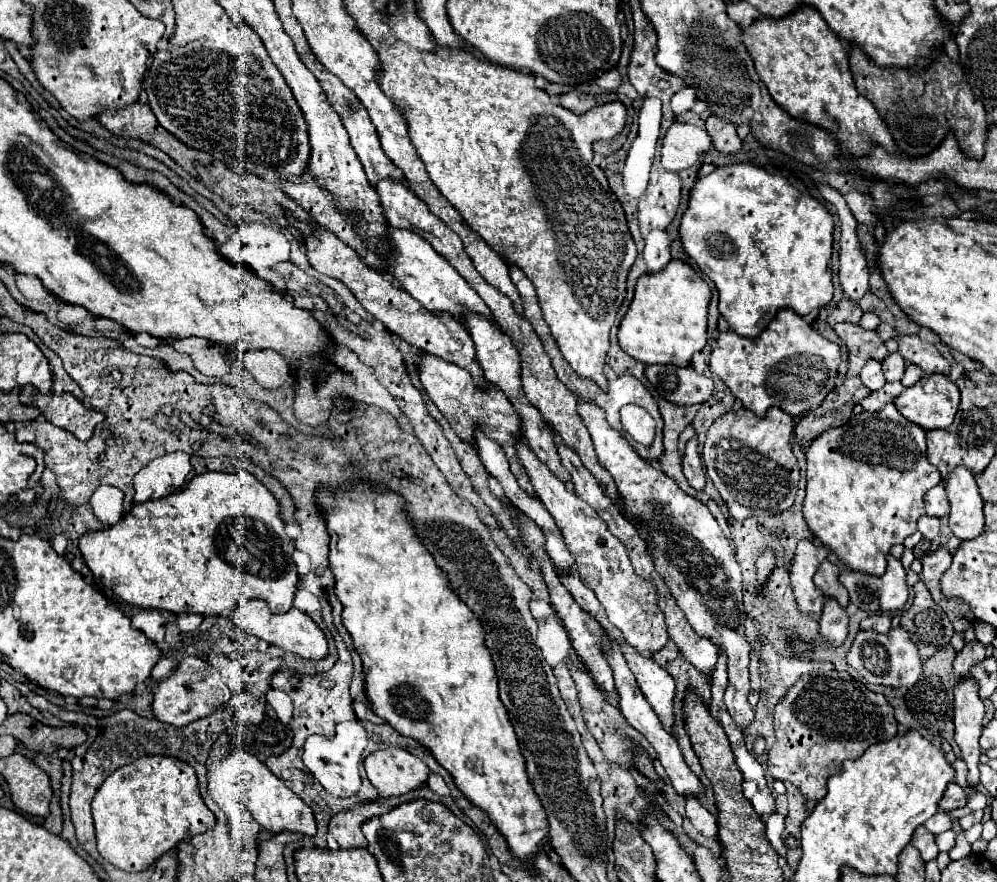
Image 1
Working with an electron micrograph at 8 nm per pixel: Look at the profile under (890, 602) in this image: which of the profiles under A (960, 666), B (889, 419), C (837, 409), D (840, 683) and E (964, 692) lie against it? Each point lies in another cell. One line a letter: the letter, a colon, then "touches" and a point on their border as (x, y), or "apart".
A: apart
B: touches (870, 573)
C: apart
D: apart
E: apart

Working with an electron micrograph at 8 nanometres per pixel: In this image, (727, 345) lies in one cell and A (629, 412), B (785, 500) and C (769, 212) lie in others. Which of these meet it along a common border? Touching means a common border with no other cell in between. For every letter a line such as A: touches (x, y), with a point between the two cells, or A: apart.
A: apart
B: touches (767, 409)
C: touches (768, 323)

